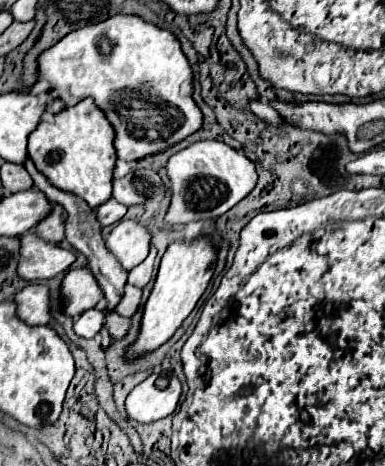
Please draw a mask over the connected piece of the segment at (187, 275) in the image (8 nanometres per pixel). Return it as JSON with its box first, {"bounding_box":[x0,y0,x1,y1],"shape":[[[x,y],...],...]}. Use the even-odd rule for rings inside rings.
{"bounding_box":[124,238,216,362],"shape":[[[196,238],[192,244],[172,242],[168,246],[166,254],[162,256],[156,280],[154,280],[154,288],[144,306],[138,338],[126,348],[124,360],[128,360],[128,362],[138,360],[138,358],[154,352],[156,348],[160,348],[164,342],[168,342],[174,336],[178,326],[196,308],[196,302],[204,294],[204,290],[212,278],[214,264],[216,264],[216,250],[208,238]]]}

